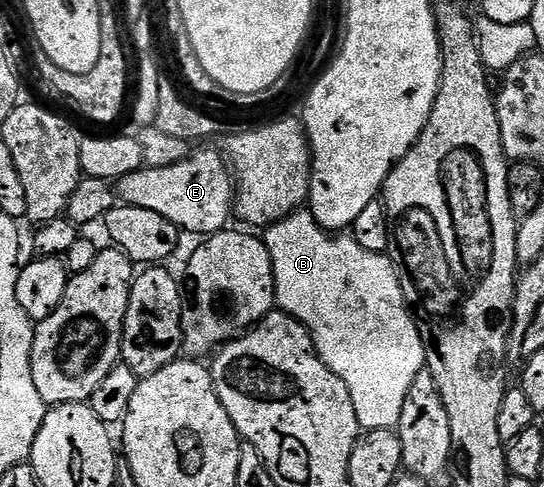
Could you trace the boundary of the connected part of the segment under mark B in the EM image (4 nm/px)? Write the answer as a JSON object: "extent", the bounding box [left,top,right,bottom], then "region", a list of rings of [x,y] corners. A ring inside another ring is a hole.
{"extent":[262,208,427,431],"region":[[[300,208],[285,216],[280,222],[274,222],[272,226],[266,227],[262,231],[263,243],[267,246],[267,251],[273,264],[273,276],[275,277],[275,305],[282,313],[293,316],[300,324],[311,333],[311,339],[315,345],[315,350],[319,353],[319,359],[324,362],[330,370],[338,376],[349,388],[349,396],[353,396],[353,408],[357,412],[357,420],[364,431],[368,430],[395,430],[401,420],[401,408],[405,408],[405,396],[409,396],[409,384],[425,368],[427,360],[427,348],[421,335],[419,335],[419,323],[415,320],[415,315],[409,309],[399,273],[395,271],[395,264],[387,254],[377,252],[365,252],[361,244],[347,232],[332,232],[321,228],[317,220],[311,215],[310,209]]]}

